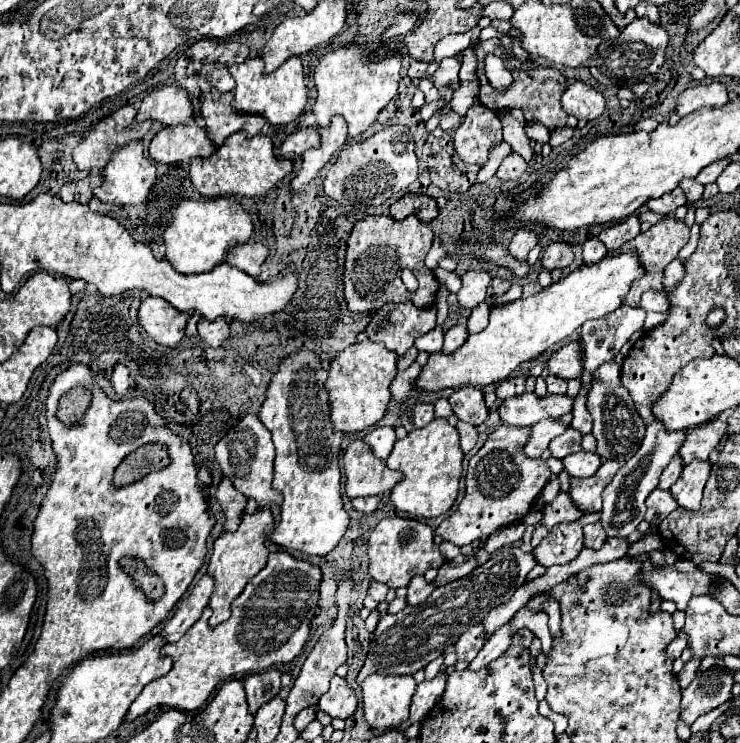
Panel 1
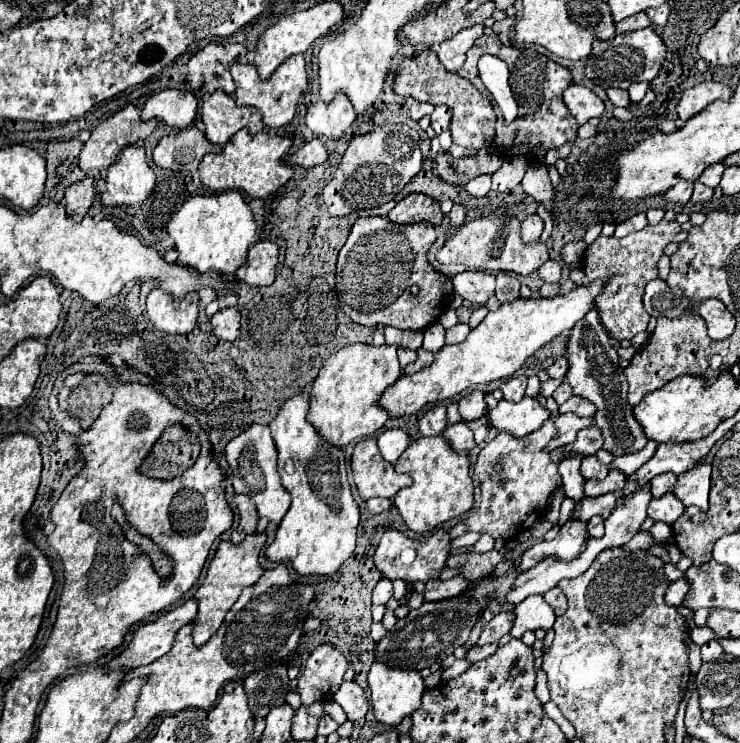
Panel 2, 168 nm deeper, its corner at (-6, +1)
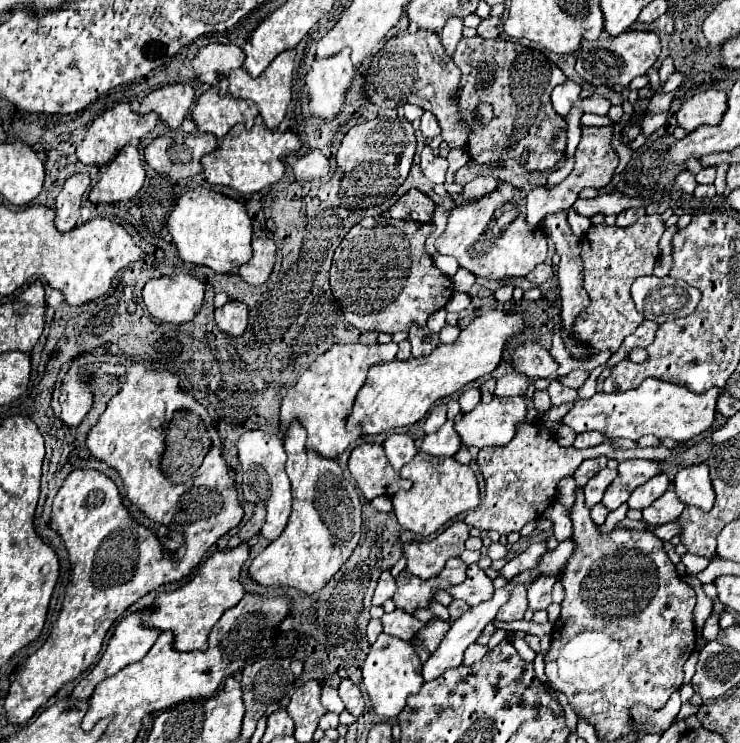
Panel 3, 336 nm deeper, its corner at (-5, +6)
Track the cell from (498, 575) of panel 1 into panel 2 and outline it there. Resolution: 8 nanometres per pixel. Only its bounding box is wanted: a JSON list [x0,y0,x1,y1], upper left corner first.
[375,560,519,670]

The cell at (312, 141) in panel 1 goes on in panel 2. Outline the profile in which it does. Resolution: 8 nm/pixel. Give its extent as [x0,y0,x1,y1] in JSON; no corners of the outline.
[293,140,329,168]

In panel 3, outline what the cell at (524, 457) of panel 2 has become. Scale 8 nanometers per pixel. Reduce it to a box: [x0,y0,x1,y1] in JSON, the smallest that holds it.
[466,423,716,535]

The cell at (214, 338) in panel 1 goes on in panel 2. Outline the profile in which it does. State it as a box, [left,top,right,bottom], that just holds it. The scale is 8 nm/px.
[211,308,241,342]

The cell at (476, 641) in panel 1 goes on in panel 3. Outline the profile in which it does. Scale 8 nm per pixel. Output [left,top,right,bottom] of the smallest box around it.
[496,585,528,623]

